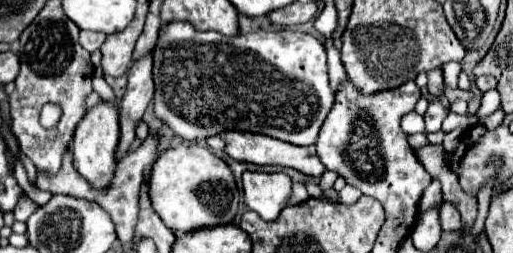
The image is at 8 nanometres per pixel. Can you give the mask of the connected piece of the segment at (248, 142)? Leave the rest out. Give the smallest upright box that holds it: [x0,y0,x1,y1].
[221,131,325,177]

